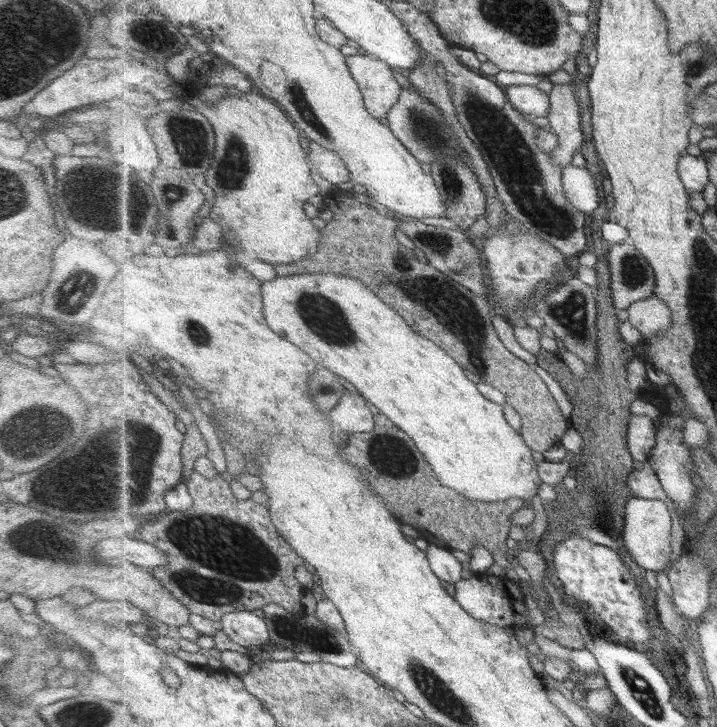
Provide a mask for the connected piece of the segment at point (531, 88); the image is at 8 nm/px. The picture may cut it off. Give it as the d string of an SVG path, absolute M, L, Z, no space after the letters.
M510 85L506 88L506 93L517 111L526 115L549 117L550 94L543 92L538 85Z

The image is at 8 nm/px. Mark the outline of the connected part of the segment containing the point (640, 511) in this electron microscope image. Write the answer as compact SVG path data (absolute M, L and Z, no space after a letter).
M633 496L626 508L627 527L624 530L624 540L629 551L635 558L634 562L645 570L666 572L672 566L673 546L671 546L671 514L667 504L661 500L645 499Z

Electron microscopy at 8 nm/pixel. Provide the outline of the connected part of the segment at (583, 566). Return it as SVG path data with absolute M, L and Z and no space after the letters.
M575 536L557 548L554 567L565 593L575 598L584 608L585 614L603 624L603 629L611 629L615 642L628 644L632 649L648 653L651 648L651 628L647 624L647 610L637 586L637 580L629 574L629 568L621 562L617 552L590 539Z

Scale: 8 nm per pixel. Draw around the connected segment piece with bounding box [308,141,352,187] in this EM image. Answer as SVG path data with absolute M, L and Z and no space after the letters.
M310 141L310 152L308 158L311 166L320 176L336 186L350 186L351 173L349 172L344 160L332 150L323 148L315 141Z

